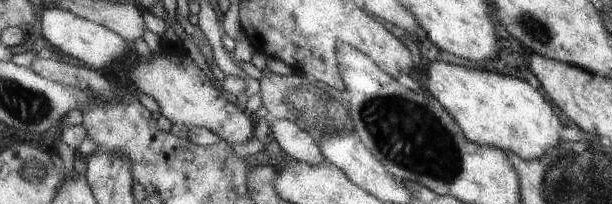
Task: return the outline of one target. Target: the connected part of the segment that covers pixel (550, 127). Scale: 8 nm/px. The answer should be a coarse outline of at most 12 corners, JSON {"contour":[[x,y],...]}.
{"contour":[[431,62],[426,92],[474,143],[533,160],[561,142],[521,79]]}

